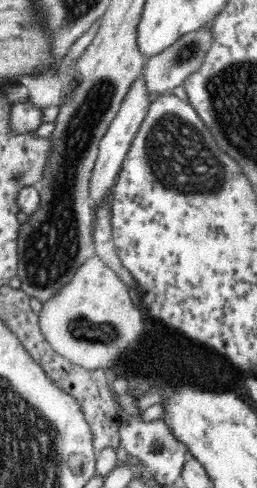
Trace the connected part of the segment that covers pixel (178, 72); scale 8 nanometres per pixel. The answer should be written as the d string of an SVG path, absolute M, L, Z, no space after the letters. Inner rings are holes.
M199 27L195 31L181 35L171 45L165 47L157 55L153 55L148 59L148 64L144 67L146 77L146 86L150 93L170 93L181 91L185 79L198 69L201 69L205 56L212 47L214 35L211 29L207 27Z

